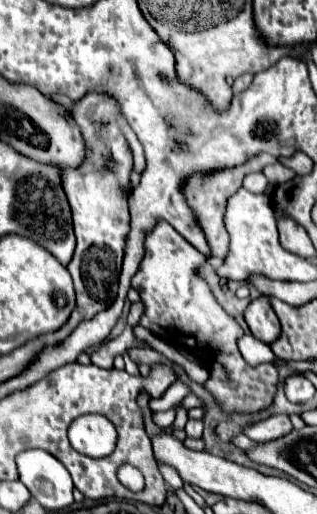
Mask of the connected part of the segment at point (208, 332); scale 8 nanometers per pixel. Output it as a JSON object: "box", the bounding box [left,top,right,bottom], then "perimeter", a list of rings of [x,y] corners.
{"box":[131,221,279,413],"perimeter":[[[157,221],[153,231],[149,231],[147,237],[145,237],[145,255],[139,263],[137,273],[131,279],[131,287],[139,293],[141,303],[145,307],[139,325],[149,329],[157,337],[169,341],[173,347],[179,347],[179,343],[181,343],[181,347],[185,345],[191,351],[209,353],[211,355],[211,359],[209,359],[211,369],[209,369],[209,379],[207,379],[205,387],[213,393],[213,397],[219,401],[219,405],[225,411],[237,411],[237,413],[261,411],[261,409],[265,409],[273,403],[273,395],[277,391],[277,379],[279,379],[277,369],[271,363],[263,363],[263,365],[257,365],[257,367],[251,367],[251,365],[245,363],[245,359],[241,357],[241,353],[237,349],[237,339],[243,335],[243,329],[215,301],[209,285],[199,275],[201,265],[205,265],[205,255],[199,253],[197,249],[193,249],[193,245],[189,245],[169,223]]]}

